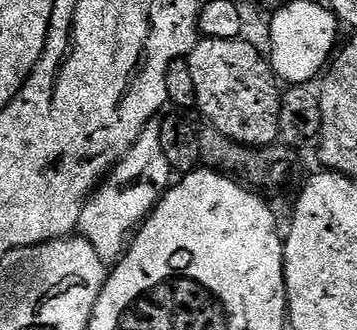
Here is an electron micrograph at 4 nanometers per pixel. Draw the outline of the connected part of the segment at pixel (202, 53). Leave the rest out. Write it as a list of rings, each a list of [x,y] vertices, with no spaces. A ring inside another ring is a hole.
[[[200,37],[187,58],[189,72],[192,73],[195,89],[195,106],[200,110],[217,132],[232,138],[241,145],[264,147],[279,138],[279,100],[281,86],[271,71],[271,63],[259,55],[259,50],[239,38],[221,40],[220,38]]]

